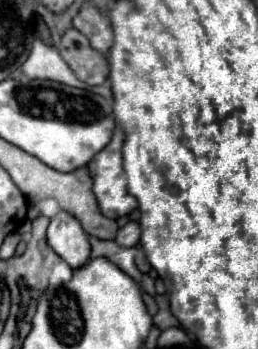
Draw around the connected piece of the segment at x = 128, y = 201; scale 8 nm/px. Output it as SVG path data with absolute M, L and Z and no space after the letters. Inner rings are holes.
M116 129L108 147L96 153L88 163L90 175L94 179L94 195L98 199L98 207L108 219L130 215L138 207L138 201L126 189L126 175L122 169L122 143L124 133Z

